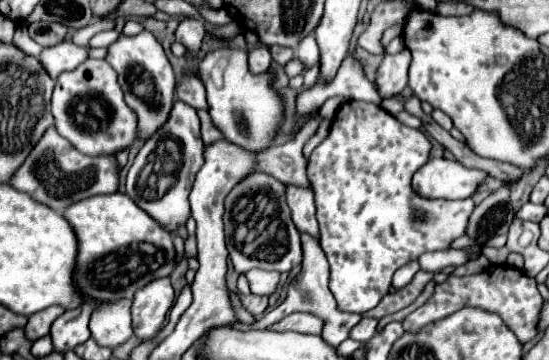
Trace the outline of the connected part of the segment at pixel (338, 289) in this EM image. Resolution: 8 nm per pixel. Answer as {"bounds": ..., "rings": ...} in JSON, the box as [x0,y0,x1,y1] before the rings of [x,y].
{"bounds":[307,100,473,314],"rings":[[[349,100],[345,102],[333,124],[331,124],[331,130],[329,130],[329,136],[313,150],[311,158],[309,158],[309,166],[307,166],[307,176],[313,184],[313,192],[315,192],[315,204],[317,204],[317,220],[319,220],[319,228],[321,228],[321,248],[329,260],[329,266],[331,266],[331,292],[337,300],[337,306],[343,310],[343,312],[357,312],[357,314],[363,314],[371,308],[377,306],[377,302],[389,292],[389,286],[391,286],[391,278],[395,274],[397,268],[401,268],[403,264],[411,262],[411,260],[417,260],[421,254],[425,252],[435,252],[435,250],[445,250],[451,246],[451,242],[459,236],[465,234],[465,228],[467,228],[467,220],[473,212],[473,200],[471,198],[465,198],[465,200],[425,200],[425,198],[419,198],[415,196],[413,188],[411,188],[412,176],[414,173],[422,167],[429,159],[429,153],[431,152],[431,142],[429,138],[421,132],[421,130],[415,130],[415,128],[409,128],[405,124],[401,124],[399,120],[395,120],[389,112],[385,112],[381,106],[377,104],[371,104],[371,102],[359,102],[359,100]]]}

